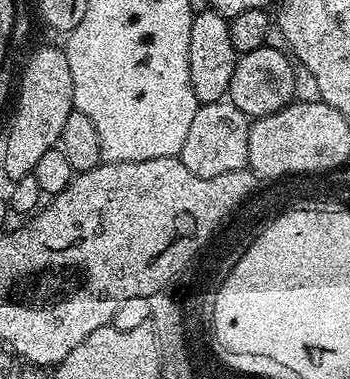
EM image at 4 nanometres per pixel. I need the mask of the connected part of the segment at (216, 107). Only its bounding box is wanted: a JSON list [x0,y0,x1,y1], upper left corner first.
[179,100,250,177]

